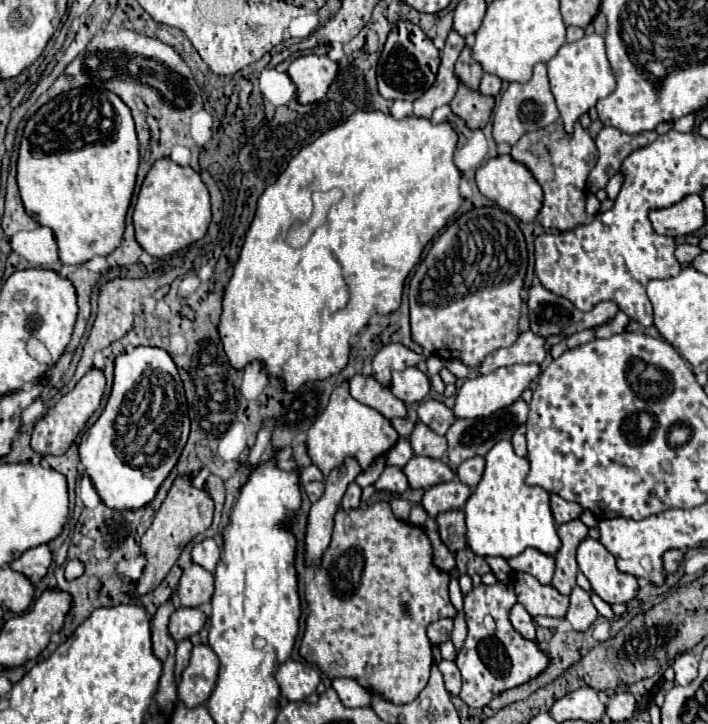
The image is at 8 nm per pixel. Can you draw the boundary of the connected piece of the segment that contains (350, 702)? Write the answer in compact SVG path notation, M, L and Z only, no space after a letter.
M336 678L332 682L332 688L340 696L342 704L348 706L348 708L370 706L370 694L366 694L366 690L362 686L358 686L358 682L354 682L350 678Z

